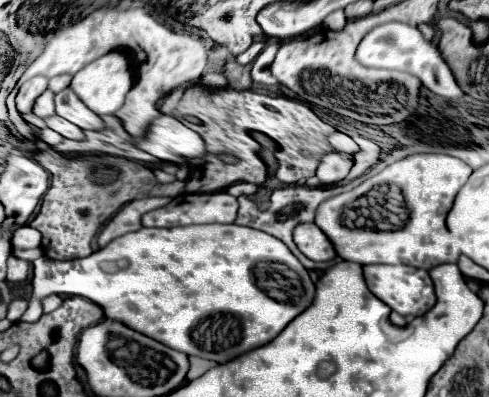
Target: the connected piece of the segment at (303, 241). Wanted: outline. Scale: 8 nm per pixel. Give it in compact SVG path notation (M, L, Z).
M300 224L294 230L294 242L298 250L314 262L328 262L336 258L334 246L316 224Z

